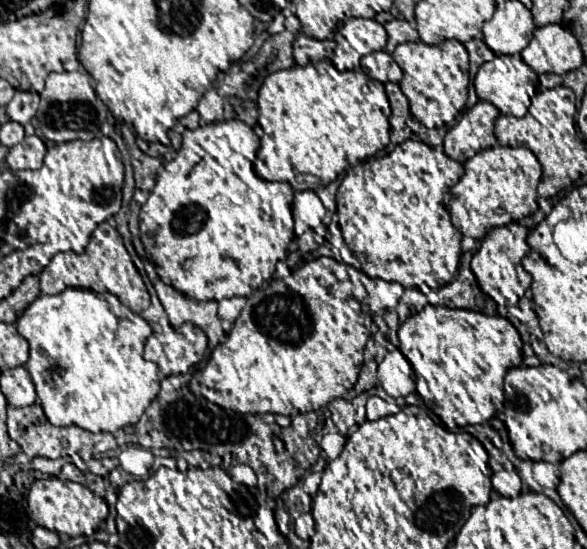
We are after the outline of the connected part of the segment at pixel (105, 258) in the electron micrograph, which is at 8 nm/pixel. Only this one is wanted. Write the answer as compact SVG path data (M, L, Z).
M102 222L90 238L90 244L86 246L84 254L76 252L60 252L56 254L50 264L40 272L40 290L42 294L60 294L66 286L74 288L86 288L94 292L112 292L120 298L120 302L130 308L132 312L142 312L150 306L150 294L146 290L146 284L136 270L128 250L124 248L122 236L116 228L112 228L108 222Z

